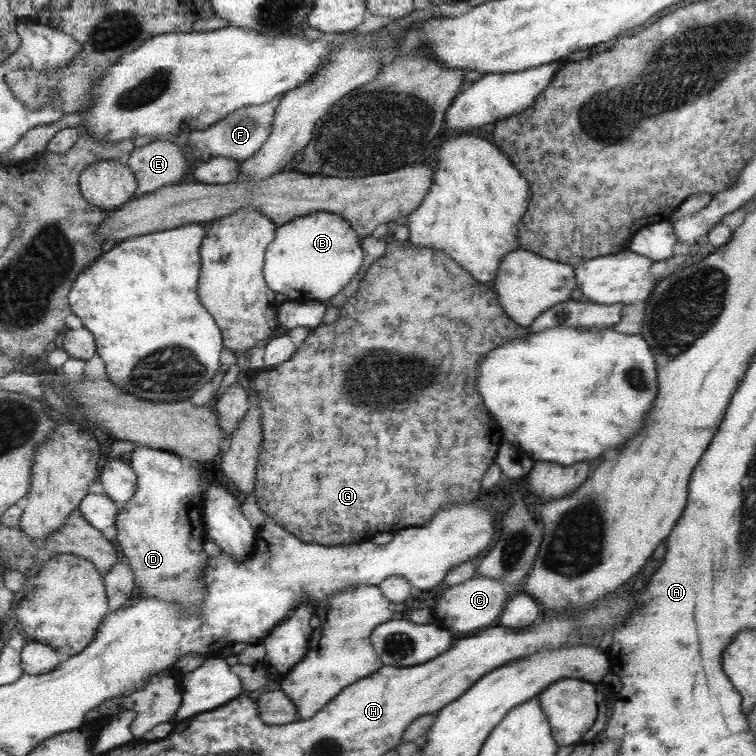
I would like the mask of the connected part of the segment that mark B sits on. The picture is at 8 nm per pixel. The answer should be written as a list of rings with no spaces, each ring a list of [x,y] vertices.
[[[307,214],[293,218],[290,223],[277,226],[274,239],[265,250],[265,262],[262,275],[265,277],[267,288],[279,294],[282,299],[297,303],[310,301],[325,302],[341,293],[343,287],[358,274],[362,266],[361,248],[359,248],[358,233],[351,229],[350,222],[335,214]]]

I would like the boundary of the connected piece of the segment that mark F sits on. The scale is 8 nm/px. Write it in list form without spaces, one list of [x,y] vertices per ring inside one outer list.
[[[279,98],[272,99],[269,103],[259,104],[259,106],[247,106],[230,112],[226,119],[214,123],[205,130],[190,131],[187,136],[191,153],[195,158],[201,158],[207,162],[211,158],[229,158],[239,164],[250,159],[259,151],[267,137],[272,133],[274,123],[274,112],[278,108]]]

